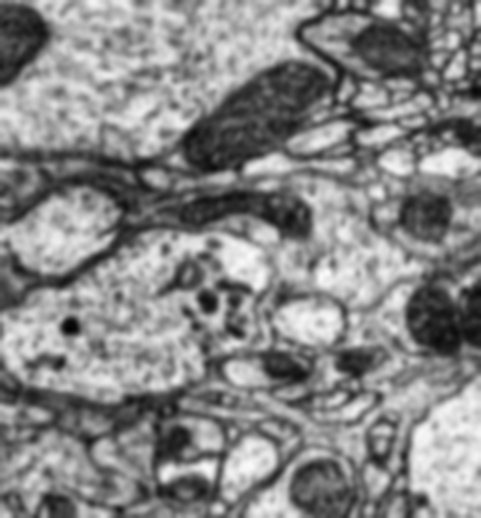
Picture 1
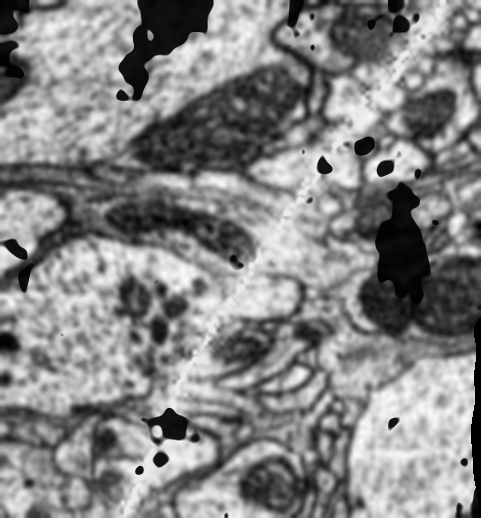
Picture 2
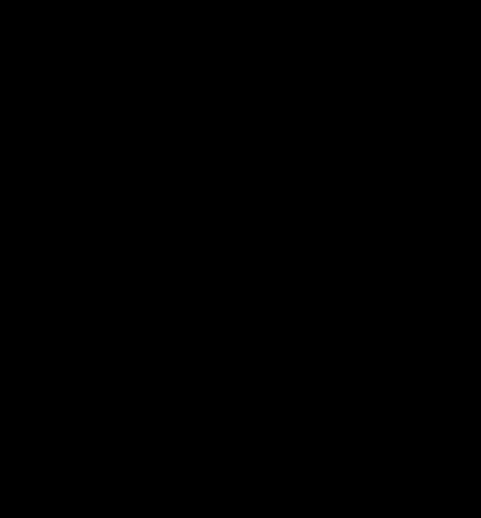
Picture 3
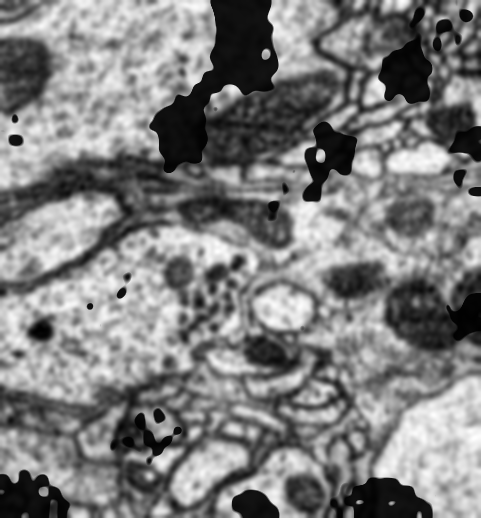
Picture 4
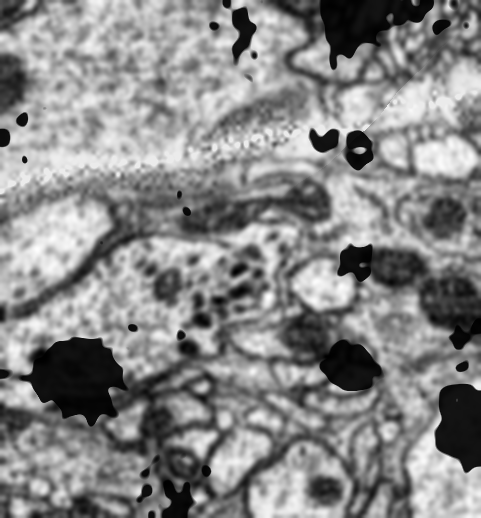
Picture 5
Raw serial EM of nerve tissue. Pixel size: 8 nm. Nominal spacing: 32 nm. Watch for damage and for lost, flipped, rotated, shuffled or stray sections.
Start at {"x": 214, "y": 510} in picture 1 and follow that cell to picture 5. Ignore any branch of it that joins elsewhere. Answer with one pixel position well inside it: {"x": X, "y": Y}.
{"x": 202, "y": 494}

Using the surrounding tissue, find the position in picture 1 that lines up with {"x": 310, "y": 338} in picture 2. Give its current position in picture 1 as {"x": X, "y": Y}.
{"x": 353, "y": 366}

